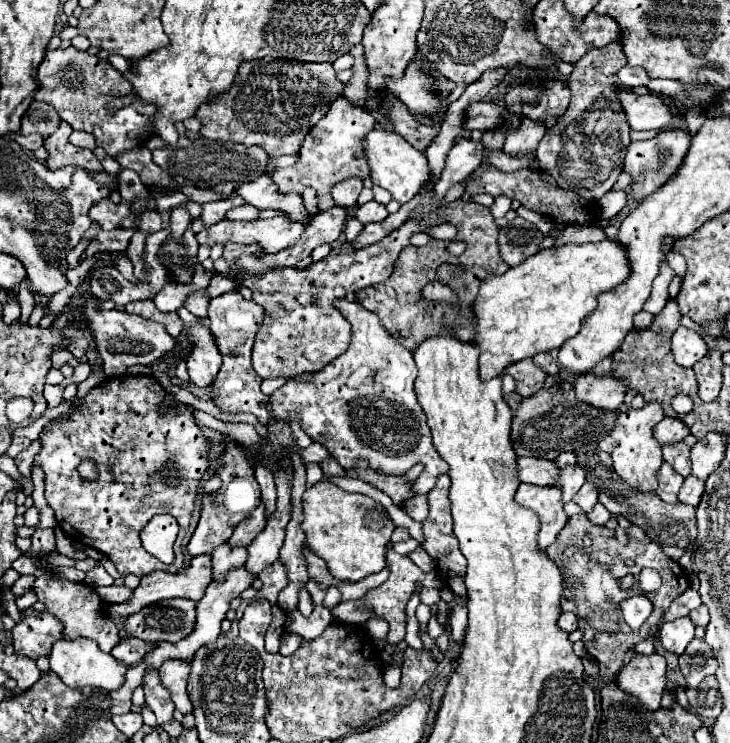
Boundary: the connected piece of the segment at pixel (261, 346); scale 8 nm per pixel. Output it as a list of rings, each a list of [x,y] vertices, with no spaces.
[[[460,139],[450,155],[446,157],[446,167],[442,171],[442,179],[432,189],[432,209],[422,219],[410,219],[400,229],[392,231],[378,243],[372,243],[362,249],[354,249],[350,241],[334,247],[328,257],[312,263],[306,269],[298,267],[272,267],[264,273],[250,273],[238,267],[236,279],[240,285],[252,291],[252,299],[266,309],[266,325],[256,335],[254,351],[252,351],[252,367],[262,377],[294,377],[304,371],[320,371],[326,363],[342,355],[350,345],[350,323],[344,315],[334,307],[334,301],[346,297],[348,293],[356,293],[358,289],[370,287],[374,283],[386,281],[394,271],[398,255],[404,247],[410,245],[410,237],[414,233],[424,233],[436,225],[446,223],[440,211],[446,207],[446,193],[452,185],[462,183],[470,177],[470,171],[480,165],[482,159],[482,143],[474,143],[472,139]]]

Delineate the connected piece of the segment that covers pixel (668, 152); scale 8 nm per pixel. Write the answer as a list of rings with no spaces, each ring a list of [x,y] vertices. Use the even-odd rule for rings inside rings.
[[[678,127],[678,129],[664,129],[650,141],[630,143],[630,157],[626,157],[624,161],[624,173],[632,177],[632,185],[630,185],[632,201],[640,203],[642,199],[658,191],[666,181],[670,181],[676,175],[690,149],[690,141],[692,141],[692,133],[686,127]]]

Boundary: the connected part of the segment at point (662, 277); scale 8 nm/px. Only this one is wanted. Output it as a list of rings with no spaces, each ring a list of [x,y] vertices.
[[[664,259],[660,265],[662,265],[662,267],[660,267],[660,275],[654,279],[654,283],[652,283],[652,293],[650,293],[648,301],[644,303],[644,311],[652,313],[652,315],[656,315],[658,311],[662,311],[662,307],[664,307],[666,301],[670,299],[670,297],[668,297],[668,285],[670,285],[670,281],[672,281],[674,275],[676,275],[676,273],[670,269],[670,265],[668,265],[666,259]]]

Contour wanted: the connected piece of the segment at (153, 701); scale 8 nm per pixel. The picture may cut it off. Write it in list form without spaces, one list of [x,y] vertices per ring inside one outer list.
[[[148,671],[142,687],[146,693],[146,705],[154,711],[158,727],[172,721],[174,719],[174,701],[170,699],[168,691],[162,687],[162,683],[158,679],[158,671]]]

